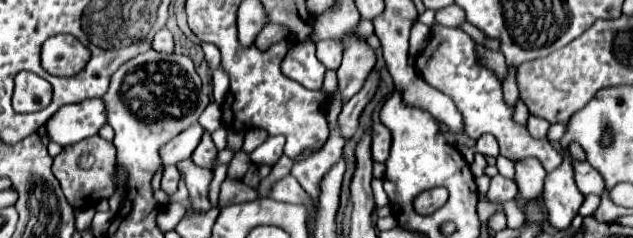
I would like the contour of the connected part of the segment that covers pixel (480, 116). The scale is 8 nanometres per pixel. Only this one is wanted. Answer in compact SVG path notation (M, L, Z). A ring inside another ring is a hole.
M441 24L431 26L429 42L423 50L423 54L417 58L415 68L421 70L423 80L437 88L439 92L447 94L455 106L459 108L465 124L465 132L469 138L479 138L481 134L489 132L497 138L501 154L509 160L521 160L521 158L537 158L547 172L557 168L563 160L563 156L549 144L549 140L535 140L523 124L517 124L513 120L513 108L503 100L501 92L501 80L493 70L483 66L479 62L475 42L467 32L461 28L445 28Z

